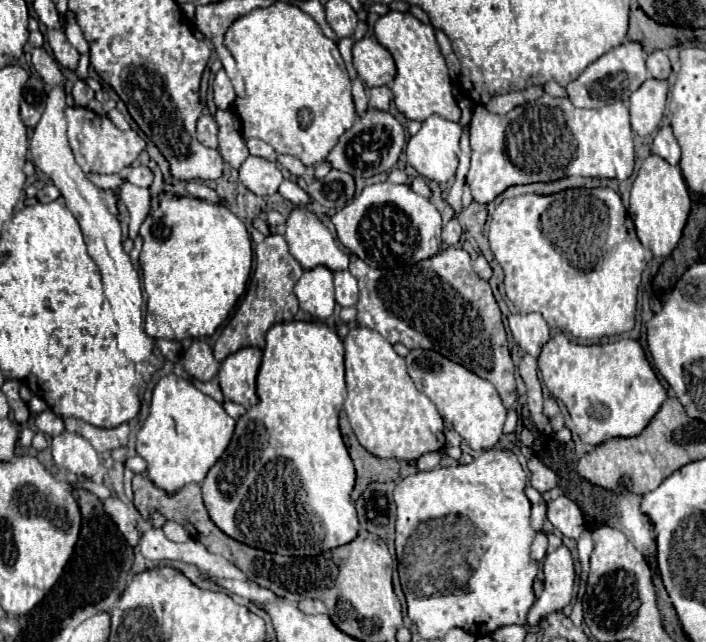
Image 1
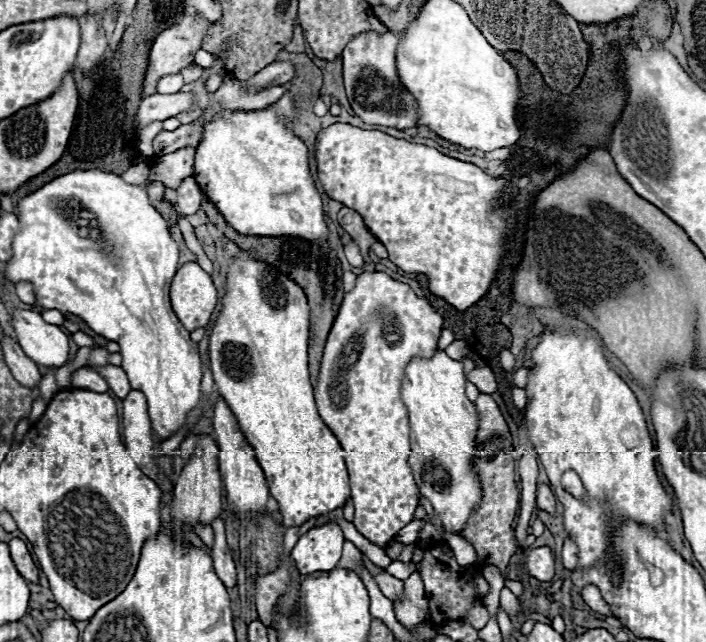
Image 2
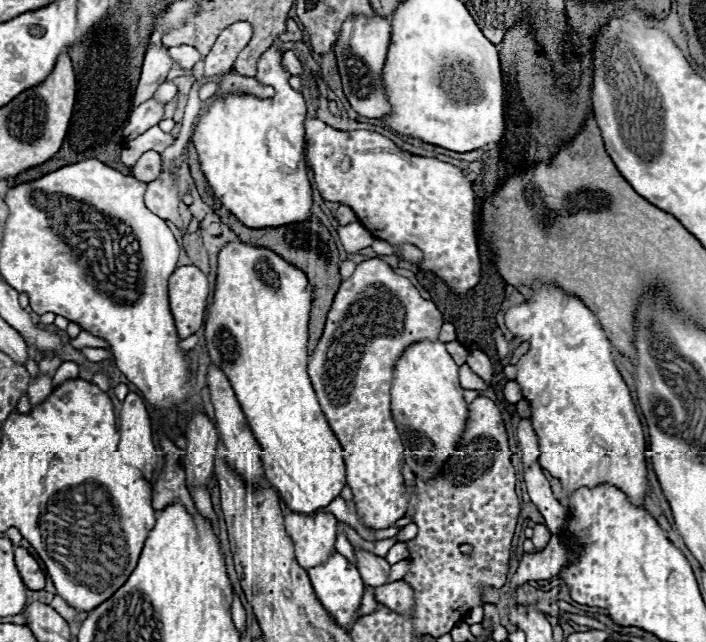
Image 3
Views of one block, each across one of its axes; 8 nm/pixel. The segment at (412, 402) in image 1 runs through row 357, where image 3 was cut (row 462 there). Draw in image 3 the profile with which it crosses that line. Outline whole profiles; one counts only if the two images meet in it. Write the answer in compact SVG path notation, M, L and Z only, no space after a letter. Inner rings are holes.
M368 258L356 266L354 274L348 280L342 280L330 306L324 332L312 356L308 358L308 372L318 394L320 406L344 450L346 480L352 488L358 514L370 528L388 528L392 522L404 516L408 506L404 478L400 472L402 440L390 412L392 368L402 350L412 342L436 340L440 326L442 314L434 306L434 302L424 300L416 286L408 278L398 276L384 260Z

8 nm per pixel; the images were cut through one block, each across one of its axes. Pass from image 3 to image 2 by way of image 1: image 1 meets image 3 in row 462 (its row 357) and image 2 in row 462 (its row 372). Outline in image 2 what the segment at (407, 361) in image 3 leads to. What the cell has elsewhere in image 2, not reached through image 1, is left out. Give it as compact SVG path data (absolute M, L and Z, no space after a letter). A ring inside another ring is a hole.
M438 350L428 360L412 360L406 366L402 378L402 400L408 408L410 420L410 456L408 464L412 468L414 480L420 488L420 494L432 504L438 520L442 522L446 532L458 534L468 524L468 518L482 502L482 482L474 470L472 452L476 446L476 432L478 432L478 412L474 402L468 400L464 392L466 374L464 374L464 360L452 360L442 350Z

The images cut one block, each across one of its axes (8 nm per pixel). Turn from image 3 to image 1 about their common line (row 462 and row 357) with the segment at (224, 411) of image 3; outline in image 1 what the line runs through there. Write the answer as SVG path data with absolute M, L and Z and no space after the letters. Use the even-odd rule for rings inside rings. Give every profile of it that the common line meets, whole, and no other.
M242 348L222 362L218 380L226 400L242 404L244 408L252 408L258 402L256 376L260 360L262 360L260 348Z

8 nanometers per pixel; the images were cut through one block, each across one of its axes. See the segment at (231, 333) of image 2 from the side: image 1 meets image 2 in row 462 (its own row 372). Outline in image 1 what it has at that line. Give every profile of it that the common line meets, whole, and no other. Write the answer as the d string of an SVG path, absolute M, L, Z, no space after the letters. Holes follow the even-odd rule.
M282 322L274 324L268 334L266 334L266 348L264 348L264 358L262 366L258 372L258 398L260 404L248 410L238 422L236 422L236 432L234 438L224 452L224 456L210 468L206 480L202 482L202 496L204 496L204 506L210 514L210 520L230 538L236 542L242 542L250 548L258 548L264 552L272 554L282 554L282 556L318 556L326 550L334 550L338 546L344 546L352 542L359 532L359 520L356 508L351 500L352 488L354 488L354 464L350 460L350 454L344 446L340 428L338 428L338 414L342 410L344 398L346 398L346 380L344 380L344 344L340 336L328 328L322 322Z

